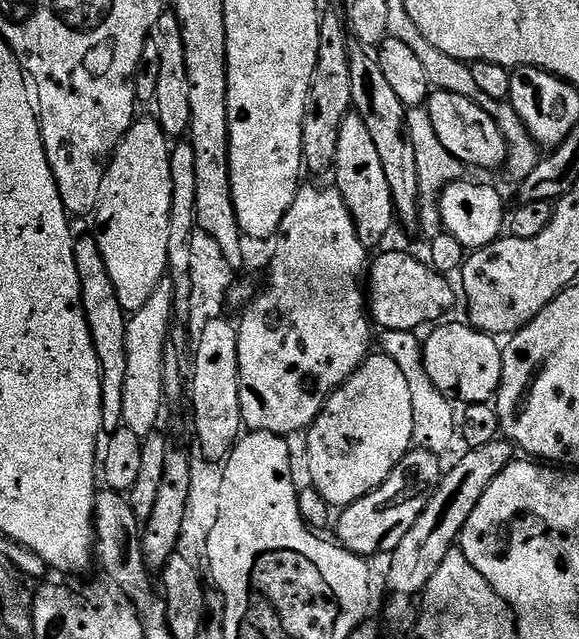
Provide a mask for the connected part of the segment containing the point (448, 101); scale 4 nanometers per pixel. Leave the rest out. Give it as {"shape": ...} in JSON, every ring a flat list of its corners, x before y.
{"shape":[[433,89,428,95,426,111,430,128,442,140,442,148,450,152,465,167,477,166,480,170,496,170,508,161,508,145,502,136,500,126,494,119,466,96,456,95,446,89]]}

